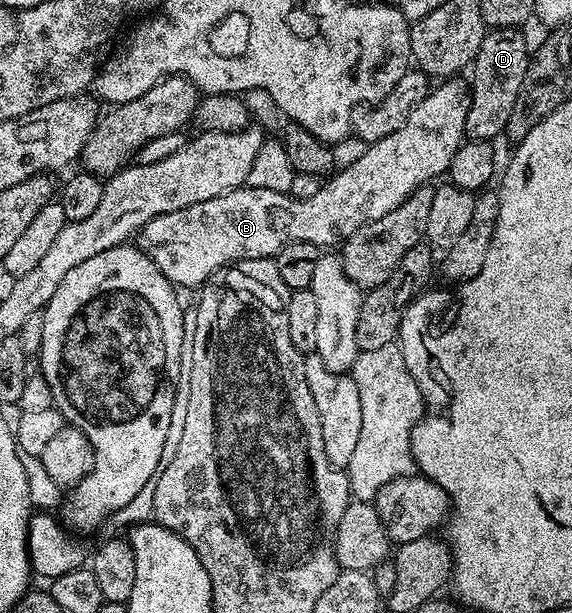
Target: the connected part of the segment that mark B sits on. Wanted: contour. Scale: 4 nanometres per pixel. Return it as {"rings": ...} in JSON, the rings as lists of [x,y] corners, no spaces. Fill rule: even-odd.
{"rings":[[[441,82],[434,87],[411,110],[411,118],[395,134],[387,134],[387,138],[379,138],[377,144],[368,145],[362,156],[357,156],[345,169],[334,171],[319,191],[311,194],[311,198],[295,198],[288,192],[275,190],[259,190],[242,186],[232,188],[230,192],[219,194],[215,198],[207,198],[207,202],[195,202],[183,210],[171,210],[167,214],[159,214],[151,218],[141,227],[135,236],[136,247],[147,254],[159,266],[167,279],[178,289],[200,289],[201,285],[214,276],[221,268],[238,262],[254,260],[268,261],[276,257],[291,242],[311,242],[318,246],[345,243],[355,230],[383,218],[383,214],[391,214],[395,206],[407,202],[407,198],[415,190],[426,187],[436,176],[444,177],[451,166],[451,158],[455,158],[455,150],[463,143],[467,110],[469,109],[469,92],[457,82]]]}

